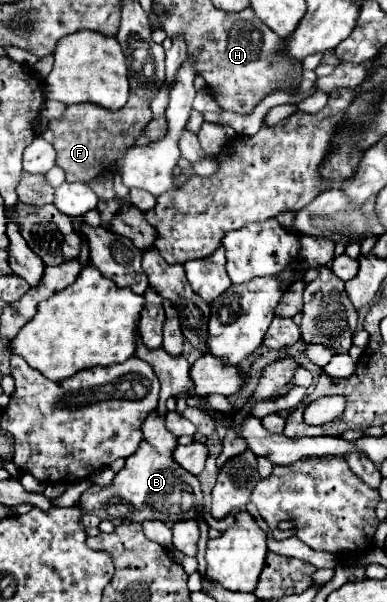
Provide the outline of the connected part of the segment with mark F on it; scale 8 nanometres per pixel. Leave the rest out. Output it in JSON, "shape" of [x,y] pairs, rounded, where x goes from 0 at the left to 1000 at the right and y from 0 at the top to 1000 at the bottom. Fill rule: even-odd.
{"shape":[[[346,151],[336,154],[331,174],[305,184],[284,184],[238,171],[176,174],[155,198],[129,201],[129,214],[140,218],[140,248],[150,254],[145,274],[171,287],[176,304],[227,304],[253,287],[289,281],[295,271],[320,261],[326,248],[346,241],[346,231],[362,224],[388,198],[393,194],[382,171]]]}

